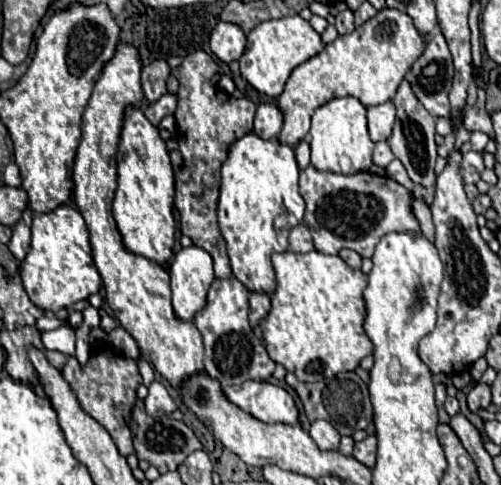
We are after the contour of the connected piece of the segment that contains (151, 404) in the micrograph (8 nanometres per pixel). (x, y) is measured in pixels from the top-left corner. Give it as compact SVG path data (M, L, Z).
M152 381L152 385L148 387L148 397L146 397L144 405L146 405L148 415L152 415L152 417L170 415L172 411L178 409L174 399L170 397L168 389L162 383L158 383L158 381Z

